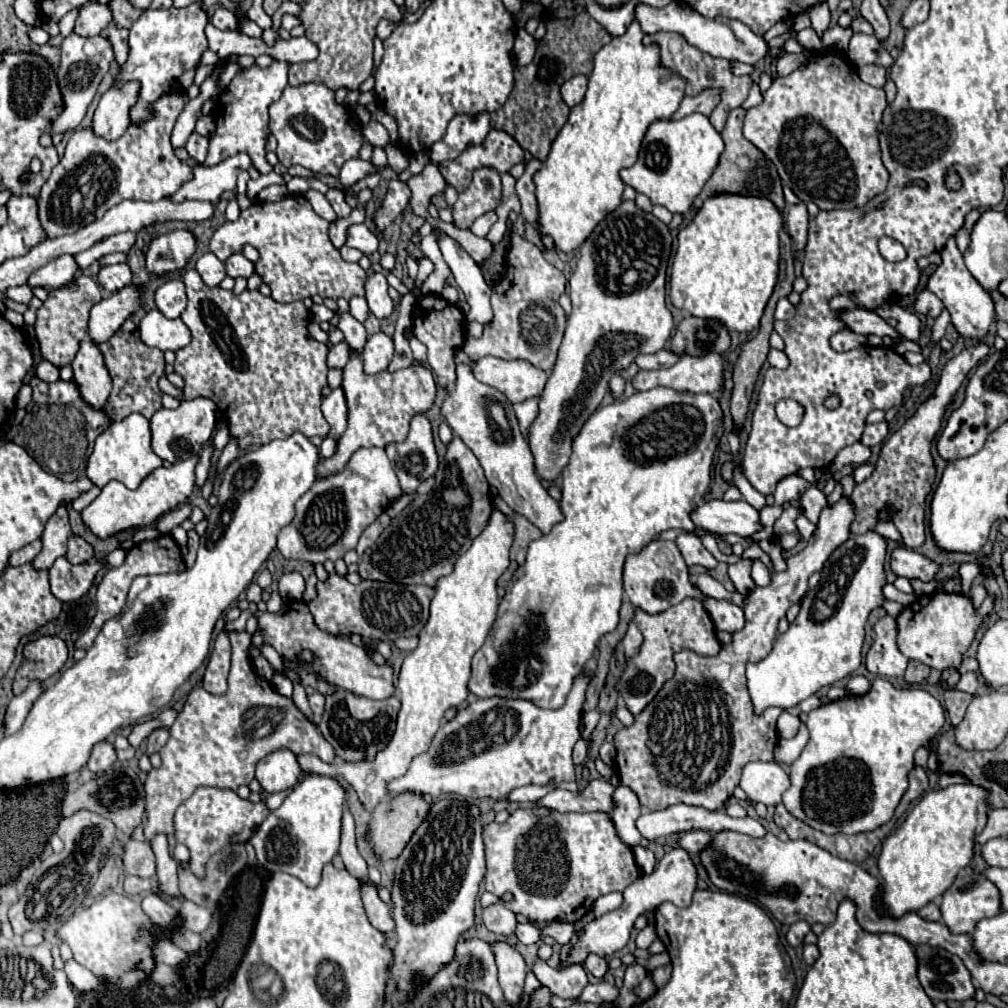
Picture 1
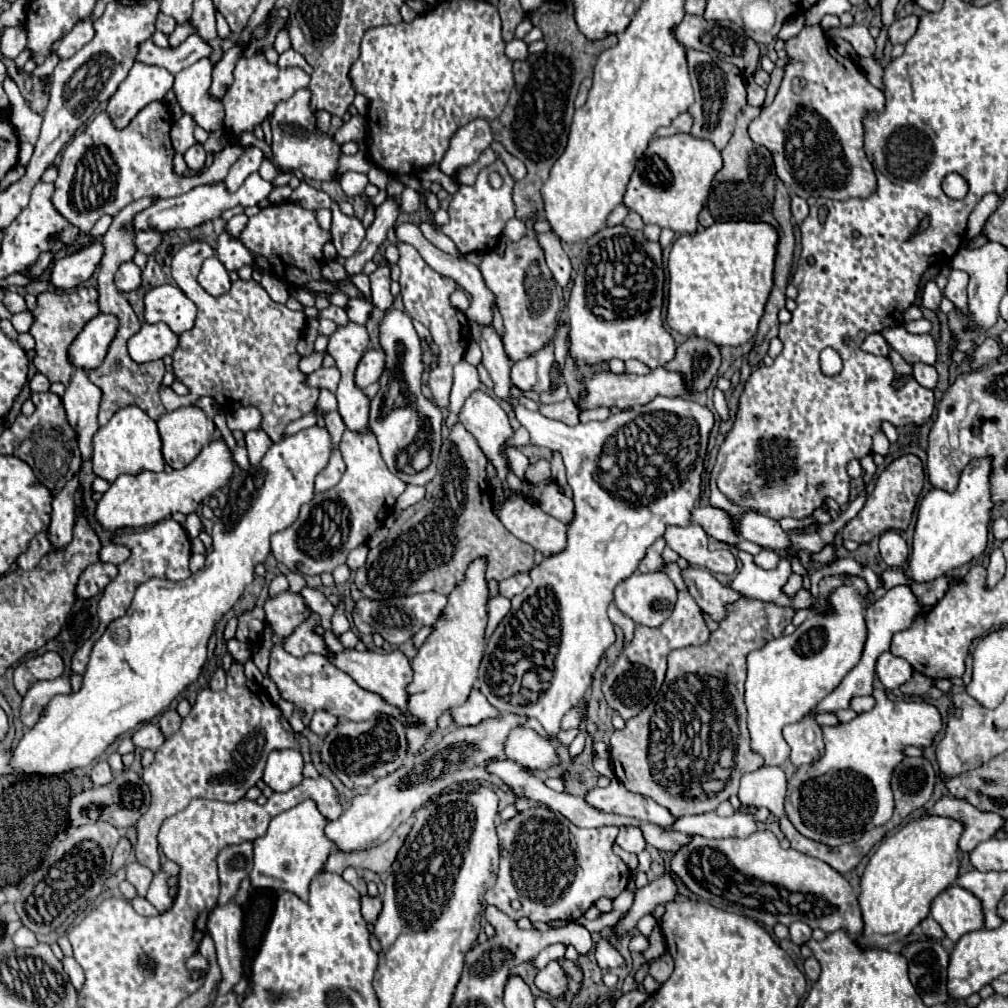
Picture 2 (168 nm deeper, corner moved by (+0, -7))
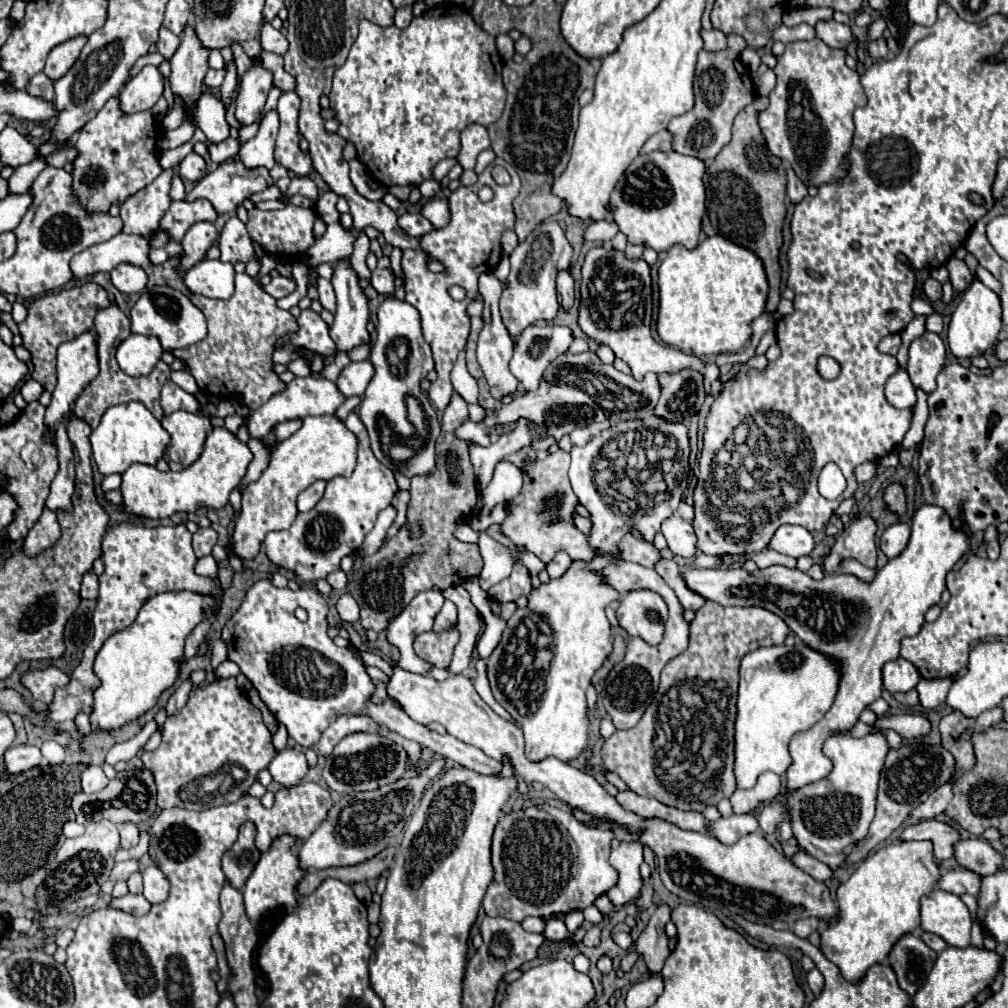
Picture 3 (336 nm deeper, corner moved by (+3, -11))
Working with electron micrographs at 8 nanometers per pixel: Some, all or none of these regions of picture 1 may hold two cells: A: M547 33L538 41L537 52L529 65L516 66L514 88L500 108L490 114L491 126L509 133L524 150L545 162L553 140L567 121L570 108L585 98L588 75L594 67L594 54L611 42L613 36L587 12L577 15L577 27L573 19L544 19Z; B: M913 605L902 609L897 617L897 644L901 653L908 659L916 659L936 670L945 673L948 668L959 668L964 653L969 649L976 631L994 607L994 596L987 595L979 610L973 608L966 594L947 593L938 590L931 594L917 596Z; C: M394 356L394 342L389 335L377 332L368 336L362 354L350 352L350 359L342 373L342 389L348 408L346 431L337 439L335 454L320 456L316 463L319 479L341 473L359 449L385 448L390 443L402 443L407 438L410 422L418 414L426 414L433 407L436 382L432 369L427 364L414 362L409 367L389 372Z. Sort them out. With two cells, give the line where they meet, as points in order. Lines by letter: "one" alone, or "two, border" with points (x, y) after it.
A: two, border (587, 75), (585, 73), (573, 75), (560, 87), (560, 97), (569, 108)
B: one
C: two, border (361, 355), (361, 367), (368, 374), (387, 370)

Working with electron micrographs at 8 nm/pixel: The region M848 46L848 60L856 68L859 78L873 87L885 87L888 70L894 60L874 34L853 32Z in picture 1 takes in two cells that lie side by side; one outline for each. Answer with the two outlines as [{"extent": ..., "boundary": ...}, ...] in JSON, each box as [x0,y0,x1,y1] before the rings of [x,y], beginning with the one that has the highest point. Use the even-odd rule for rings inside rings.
[{"extent":[847,32,894,70],"boundary":[[[853,32],[852,36],[847,56],[855,68],[864,65],[878,65],[890,70],[894,60],[884,45],[882,45],[882,41],[879,41],[874,34]]]},{"extent":[856,65,888,87],"boundary":[[[864,65],[856,68],[859,78],[873,87],[885,87],[888,79],[888,70],[878,65]]]}]

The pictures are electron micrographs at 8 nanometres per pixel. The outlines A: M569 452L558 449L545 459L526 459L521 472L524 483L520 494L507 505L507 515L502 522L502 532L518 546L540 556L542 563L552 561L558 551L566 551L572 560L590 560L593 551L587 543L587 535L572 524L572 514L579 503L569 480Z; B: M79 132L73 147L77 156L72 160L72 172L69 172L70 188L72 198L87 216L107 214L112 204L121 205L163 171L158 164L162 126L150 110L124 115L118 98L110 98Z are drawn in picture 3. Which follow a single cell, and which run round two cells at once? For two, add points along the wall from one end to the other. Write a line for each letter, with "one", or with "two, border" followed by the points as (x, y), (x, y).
A: one
B: one

